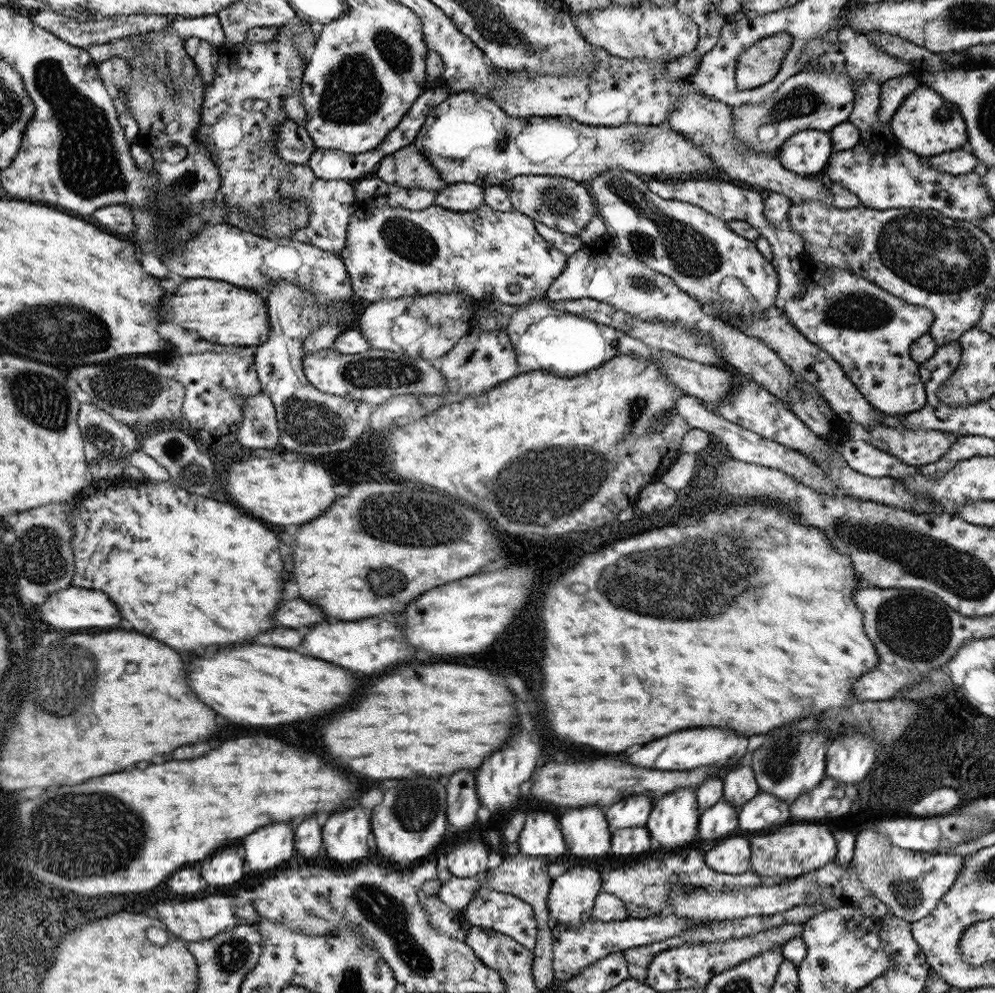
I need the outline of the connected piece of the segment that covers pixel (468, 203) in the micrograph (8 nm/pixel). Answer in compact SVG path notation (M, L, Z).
M459 182L437 192L434 205L456 212L468 212L485 204L483 184Z

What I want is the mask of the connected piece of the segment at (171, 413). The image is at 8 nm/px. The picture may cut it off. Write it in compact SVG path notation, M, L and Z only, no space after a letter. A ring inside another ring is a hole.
M114 358L98 366L84 366L72 370L72 378L92 398L92 404L100 410L112 413L122 424L133 426L136 422L176 422L183 416L185 386L177 380L160 376L156 358Z

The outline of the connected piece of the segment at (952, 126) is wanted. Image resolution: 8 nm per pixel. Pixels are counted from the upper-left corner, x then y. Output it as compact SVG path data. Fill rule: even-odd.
M918 86L910 91L889 120L889 125L902 147L922 157L936 156L968 145L967 126L959 106L930 87Z

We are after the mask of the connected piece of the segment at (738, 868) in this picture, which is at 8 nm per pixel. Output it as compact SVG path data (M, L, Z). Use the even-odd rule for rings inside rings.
M733 834L714 843L704 861L714 872L740 874L751 870L752 848L747 836Z

